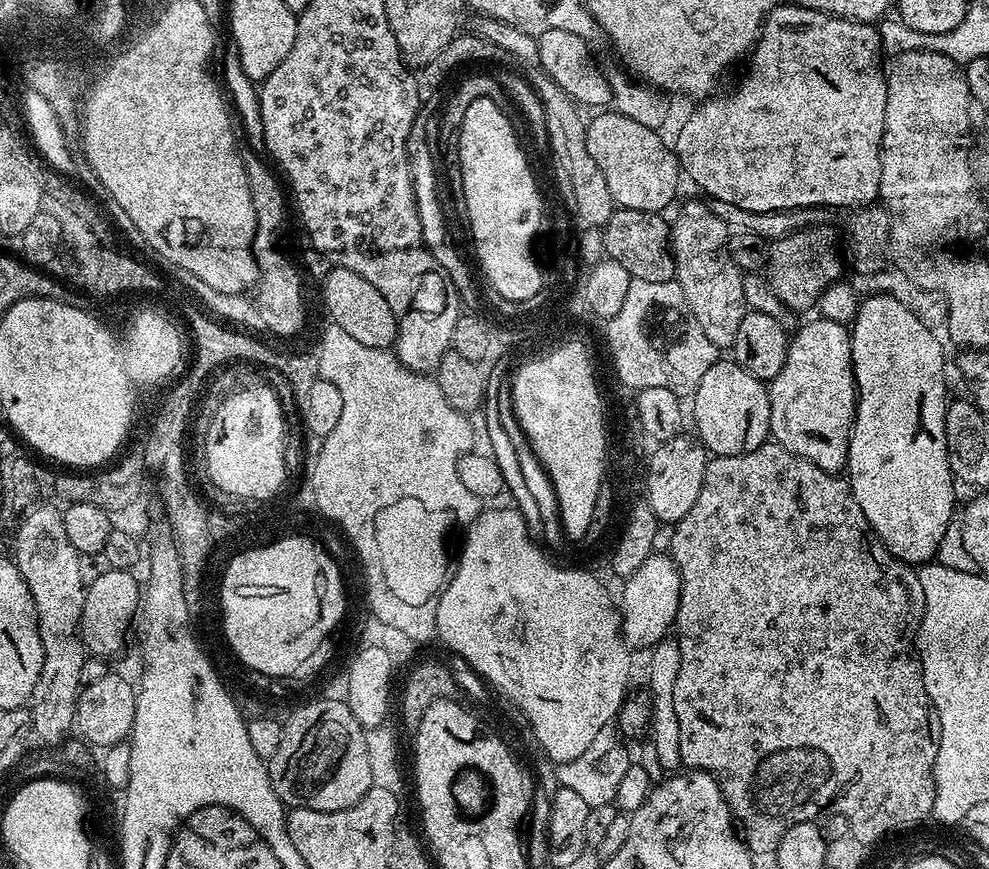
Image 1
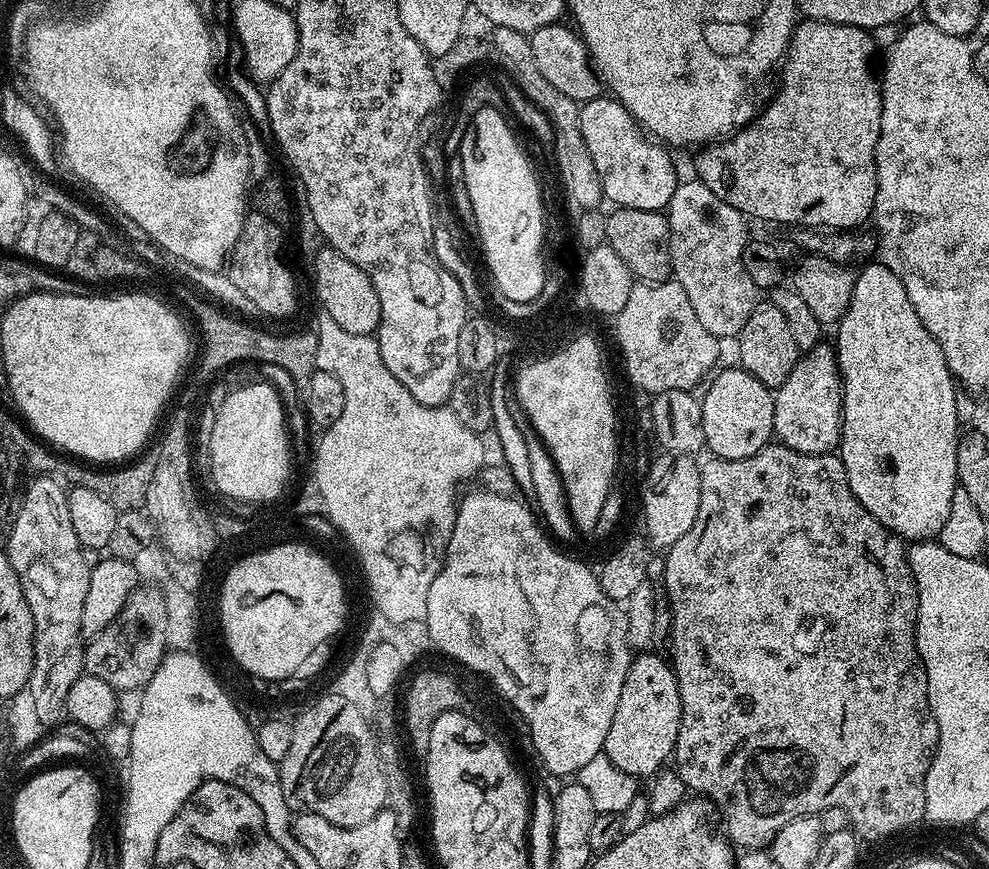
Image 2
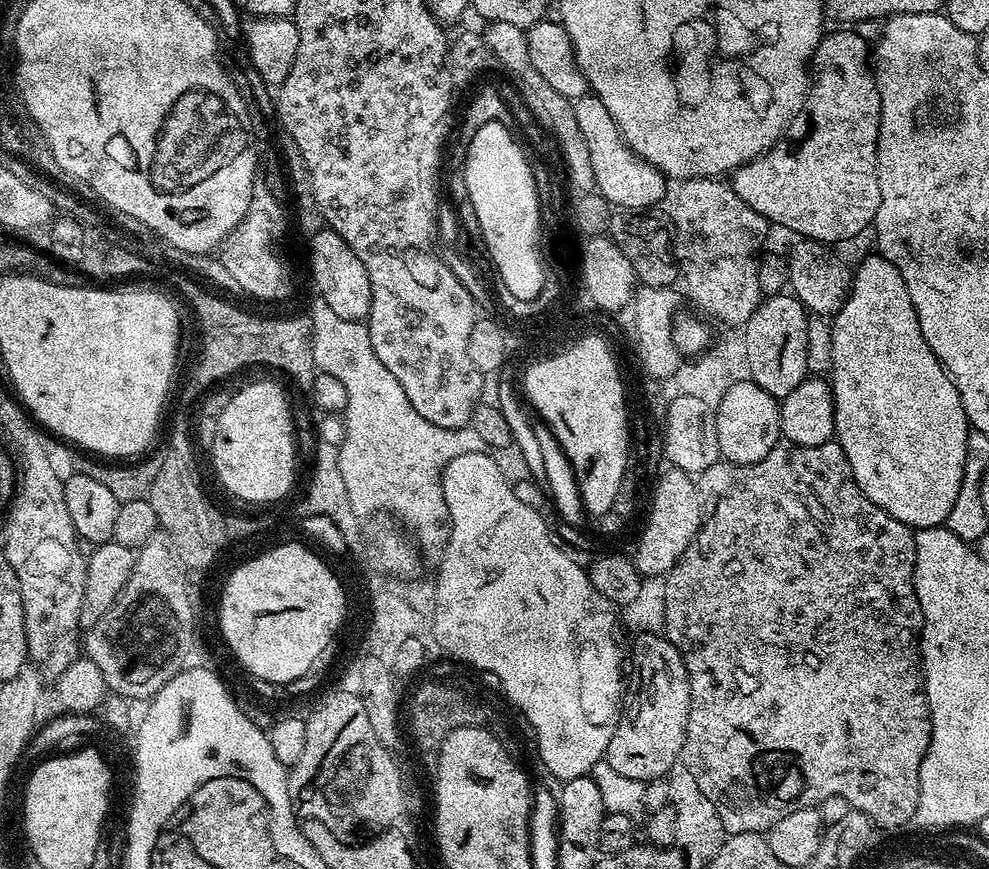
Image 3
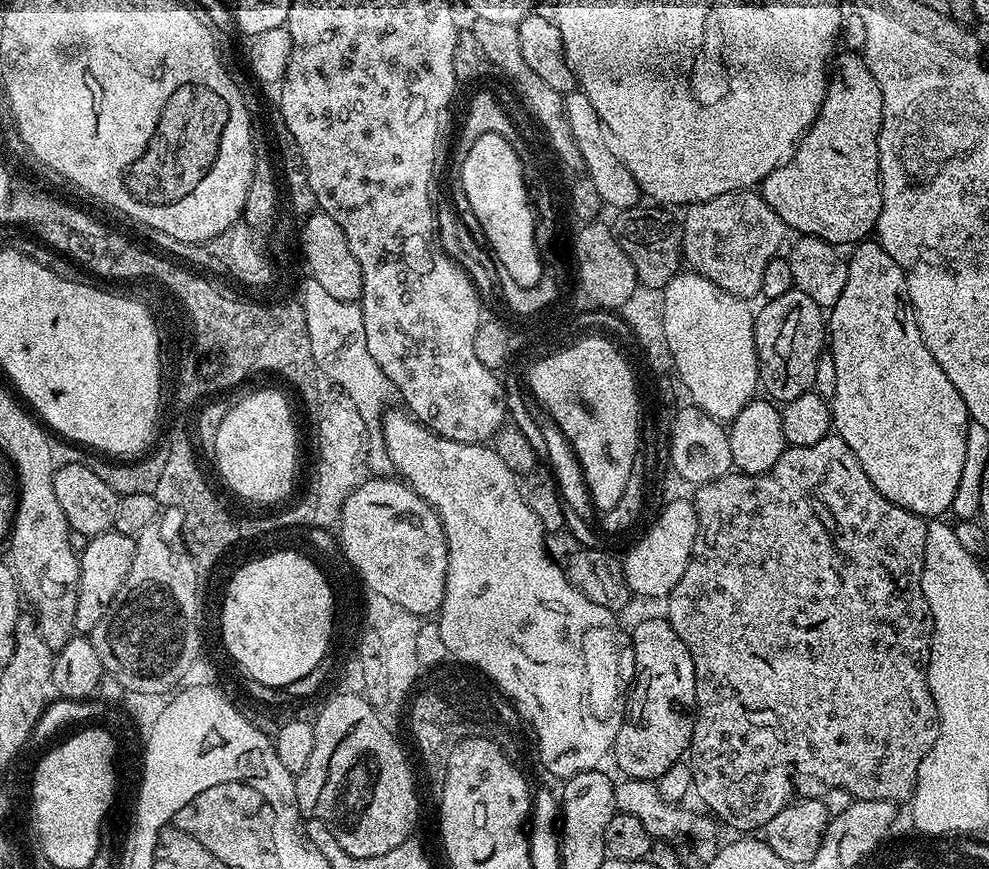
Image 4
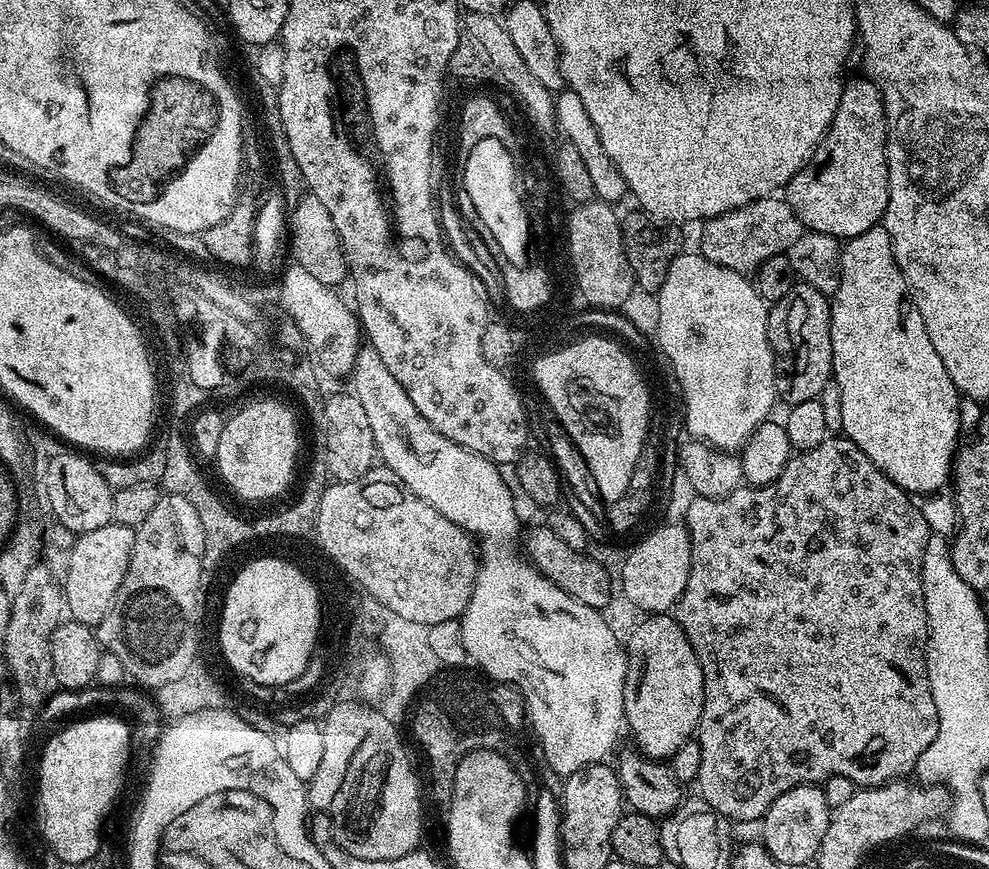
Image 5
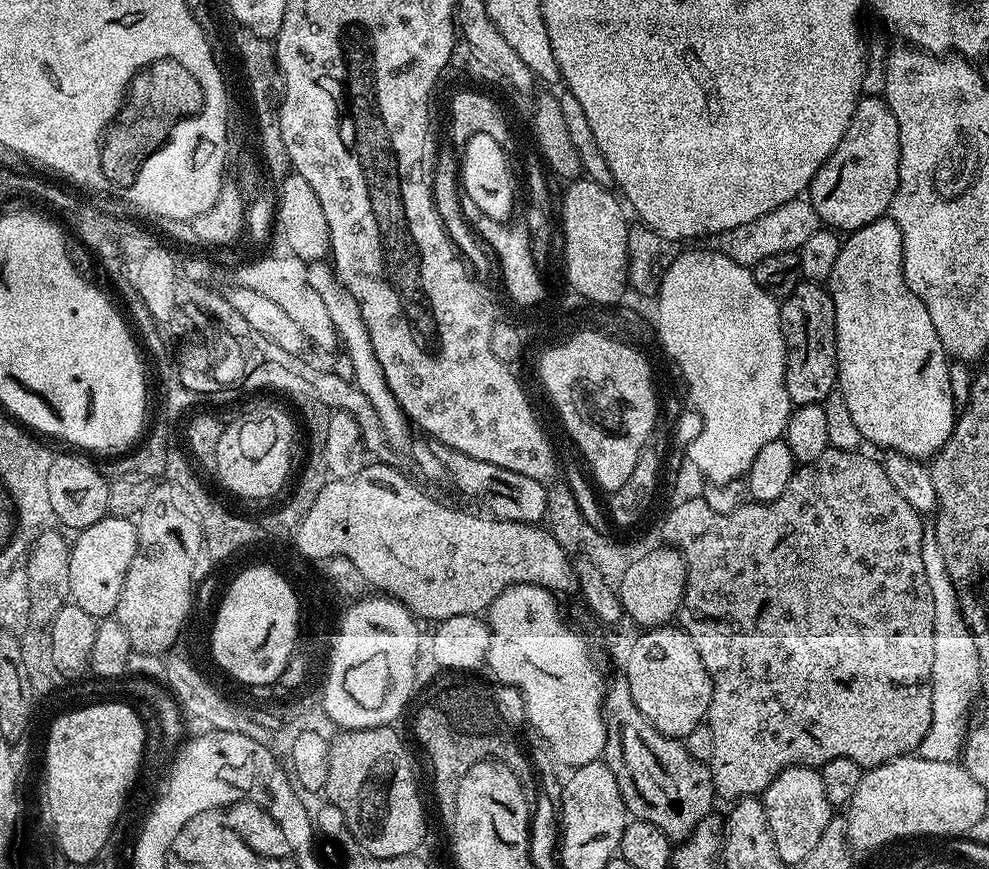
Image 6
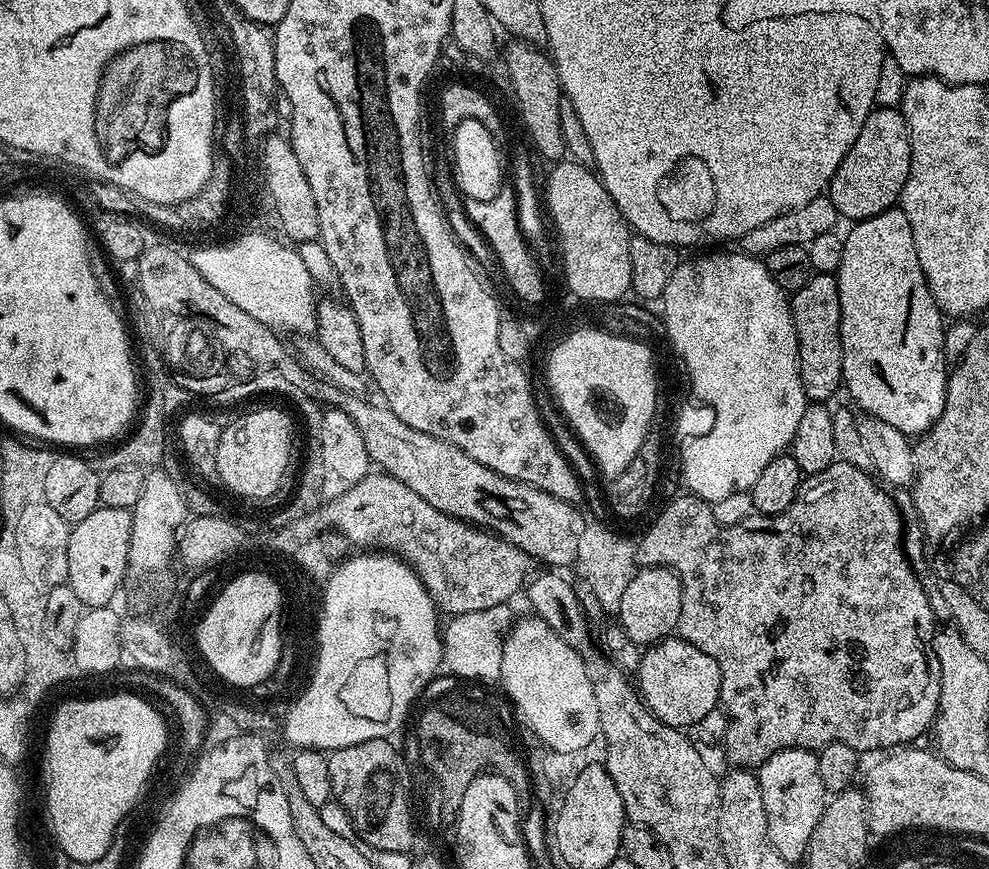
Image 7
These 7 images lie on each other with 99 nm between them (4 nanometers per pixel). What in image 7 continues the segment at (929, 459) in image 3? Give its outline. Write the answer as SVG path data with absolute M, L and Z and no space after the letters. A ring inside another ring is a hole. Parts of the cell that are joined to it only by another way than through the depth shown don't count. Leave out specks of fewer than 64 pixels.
M893 206L882 214L855 221L849 228L852 229L843 237L841 264L834 273L840 295L842 384L861 413L890 422L894 430L916 438L934 426L946 402L949 373L944 368L946 320L930 294L918 262L918 250L914 250L914 230L910 230L910 221L900 207Z

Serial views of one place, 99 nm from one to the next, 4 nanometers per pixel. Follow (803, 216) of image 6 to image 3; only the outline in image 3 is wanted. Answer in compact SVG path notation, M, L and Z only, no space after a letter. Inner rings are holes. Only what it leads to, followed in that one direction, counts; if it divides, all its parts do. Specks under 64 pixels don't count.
M699 176L693 180L681 180L675 185L676 193L672 196L670 215L676 223L676 258L678 261L678 276L684 280L684 288L688 296L706 312L724 324L742 326L754 314L760 305L762 293L756 277L756 265L753 258L761 255L760 247L768 236L770 225L768 219L758 210L746 206L738 194L734 194L731 183L711 176Z

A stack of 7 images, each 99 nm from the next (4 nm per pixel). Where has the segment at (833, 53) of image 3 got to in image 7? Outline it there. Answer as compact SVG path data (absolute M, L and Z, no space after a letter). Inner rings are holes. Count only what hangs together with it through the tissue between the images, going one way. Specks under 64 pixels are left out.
M875 107L862 126L862 134L858 134L854 146L850 146L846 158L842 158L826 195L834 202L837 213L848 222L882 214L899 201L911 161L910 134L899 107Z

